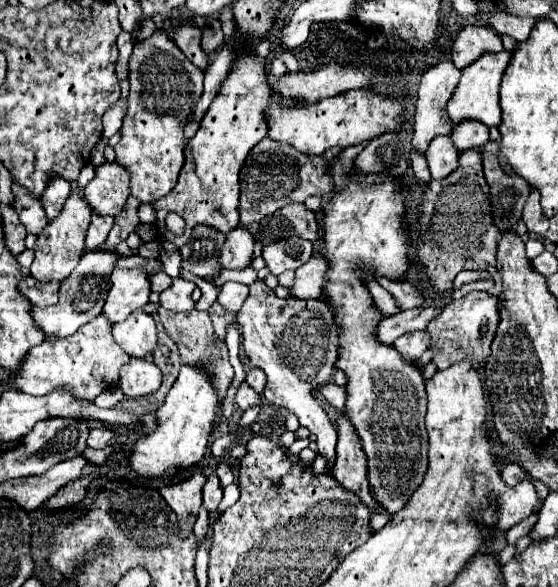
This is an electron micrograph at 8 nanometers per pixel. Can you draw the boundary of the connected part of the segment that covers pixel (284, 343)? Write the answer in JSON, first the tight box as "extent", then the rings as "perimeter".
{"extent":[237,281,339,473],"perimeter":[[[255,281],[249,287],[247,301],[237,313],[237,325],[243,337],[245,357],[267,375],[267,387],[263,391],[265,401],[295,413],[299,423],[317,437],[317,453],[327,459],[325,471],[329,473],[337,455],[337,431],[311,391],[325,383],[325,375],[333,375],[335,369],[339,335],[335,335],[335,325],[331,323],[331,307],[327,307],[323,299],[279,299],[263,281]]]}

